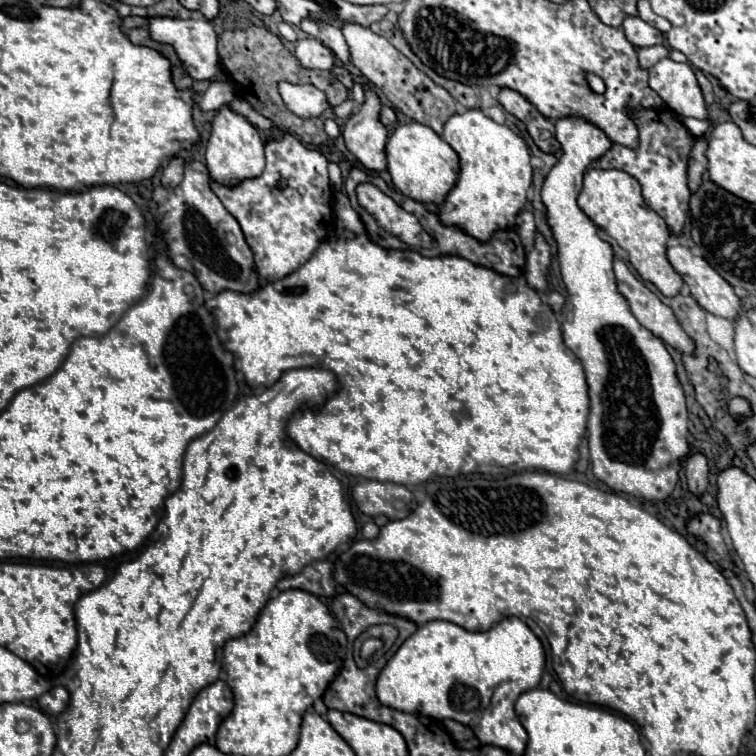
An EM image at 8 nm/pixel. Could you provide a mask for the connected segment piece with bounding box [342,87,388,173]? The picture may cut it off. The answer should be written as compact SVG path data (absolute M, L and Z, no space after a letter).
M364 87L364 93L366 93L366 103L360 107L360 111L348 117L342 129L342 137L348 151L366 169L380 173L386 169L384 145L388 135L386 135L386 127L378 119L380 99L368 87Z

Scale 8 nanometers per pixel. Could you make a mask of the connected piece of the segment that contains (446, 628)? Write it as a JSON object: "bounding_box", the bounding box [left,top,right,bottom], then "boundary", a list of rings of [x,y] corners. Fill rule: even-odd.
{"bounding_box":[376,617,546,755],"boundary":[[[506,617],[484,633],[464,631],[462,627],[448,621],[430,621],[424,627],[418,627],[418,631],[402,643],[402,647],[380,671],[376,695],[382,705],[404,713],[416,713],[420,709],[424,715],[434,719],[460,721],[476,733],[480,743],[496,745],[514,755],[522,755],[528,735],[516,717],[514,703],[524,691],[538,687],[544,661],[546,657],[540,639],[518,617]]]}

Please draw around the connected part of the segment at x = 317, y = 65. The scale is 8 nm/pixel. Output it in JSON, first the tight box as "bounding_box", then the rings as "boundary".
{"bounding_box":[296,39,334,71],"boundary":[[[302,39],[296,45],[296,59],[304,69],[324,69],[332,71],[334,55],[328,47],[324,47],[318,39]]]}

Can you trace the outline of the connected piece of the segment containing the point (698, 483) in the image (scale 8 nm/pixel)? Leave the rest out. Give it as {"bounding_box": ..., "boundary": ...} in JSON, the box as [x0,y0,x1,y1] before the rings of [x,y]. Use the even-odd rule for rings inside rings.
{"bounding_box":[684,453,708,495],"boundary":[[[702,453],[688,455],[684,463],[684,475],[688,481],[688,487],[694,495],[702,495],[708,489],[708,463]]]}

